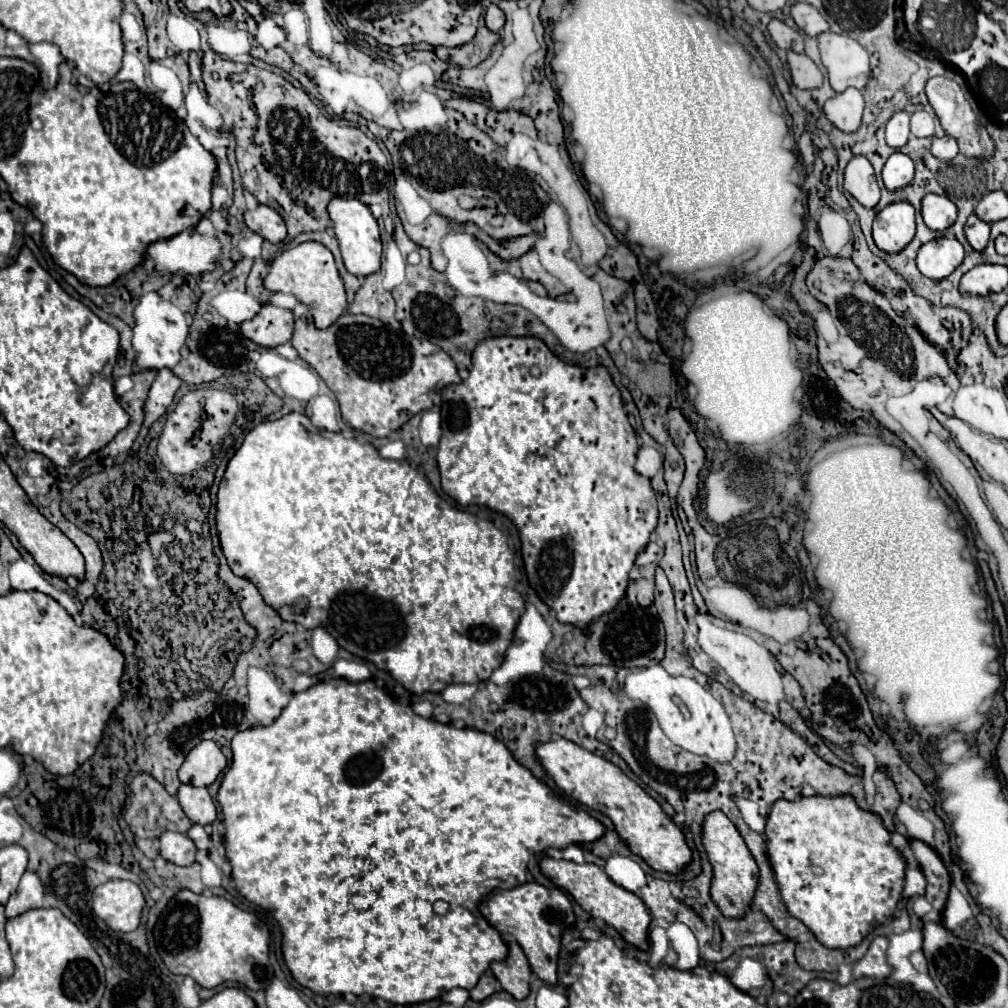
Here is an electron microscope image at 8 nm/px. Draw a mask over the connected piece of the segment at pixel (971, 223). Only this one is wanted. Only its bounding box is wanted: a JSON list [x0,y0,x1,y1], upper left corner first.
[964,213,990,251]

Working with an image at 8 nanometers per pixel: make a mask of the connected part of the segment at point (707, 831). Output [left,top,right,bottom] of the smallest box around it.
[702,811,760,919]

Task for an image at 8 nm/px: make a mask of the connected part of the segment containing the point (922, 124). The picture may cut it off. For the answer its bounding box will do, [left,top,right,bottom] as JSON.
[910,111,934,137]

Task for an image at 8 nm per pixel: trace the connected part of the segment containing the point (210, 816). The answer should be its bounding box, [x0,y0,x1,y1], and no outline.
[178,785,216,825]

